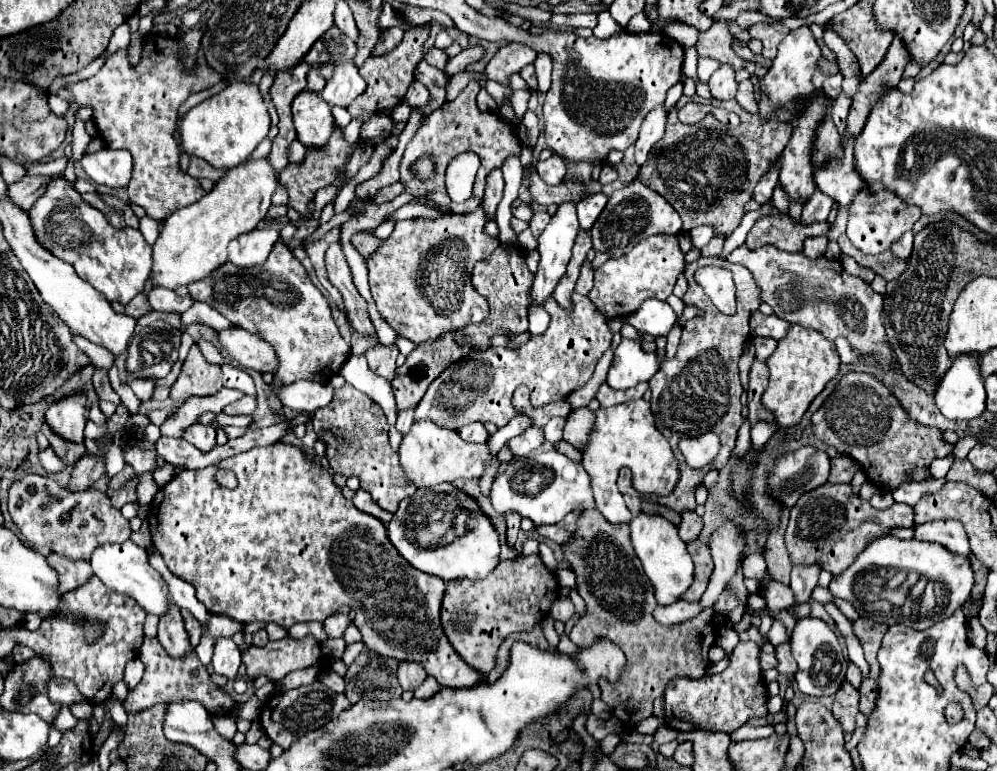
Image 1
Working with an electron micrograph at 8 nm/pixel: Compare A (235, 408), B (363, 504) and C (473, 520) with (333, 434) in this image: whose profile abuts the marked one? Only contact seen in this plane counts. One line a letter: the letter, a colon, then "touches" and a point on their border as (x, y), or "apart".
A: apart
B: touches (374, 501)
C: touches (405, 498)

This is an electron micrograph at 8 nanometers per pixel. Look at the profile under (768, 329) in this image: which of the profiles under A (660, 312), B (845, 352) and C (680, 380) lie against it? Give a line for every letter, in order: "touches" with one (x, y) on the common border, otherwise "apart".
A: apart
B: apart
C: touches (749, 320)

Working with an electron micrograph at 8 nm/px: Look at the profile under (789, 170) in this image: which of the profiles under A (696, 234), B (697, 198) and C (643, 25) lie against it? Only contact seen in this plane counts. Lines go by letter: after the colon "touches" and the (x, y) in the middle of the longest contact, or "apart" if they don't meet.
A: apart
B: touches (786, 143)
C: apart

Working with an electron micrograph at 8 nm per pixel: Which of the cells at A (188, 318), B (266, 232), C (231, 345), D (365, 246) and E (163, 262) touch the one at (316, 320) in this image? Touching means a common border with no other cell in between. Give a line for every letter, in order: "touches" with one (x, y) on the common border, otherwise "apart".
A: touches (216, 310)
B: touches (255, 264)
C: touches (264, 340)
D: apart
E: touches (199, 279)

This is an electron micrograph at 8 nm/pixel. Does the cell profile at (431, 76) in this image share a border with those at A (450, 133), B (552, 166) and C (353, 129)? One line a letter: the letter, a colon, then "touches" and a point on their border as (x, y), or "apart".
A: touches (437, 108)
B: apart
C: apart

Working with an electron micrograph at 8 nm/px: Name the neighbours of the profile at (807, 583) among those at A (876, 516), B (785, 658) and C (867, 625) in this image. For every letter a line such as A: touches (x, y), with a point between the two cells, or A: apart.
A: touches (808, 564)
B: apart
C: apart

